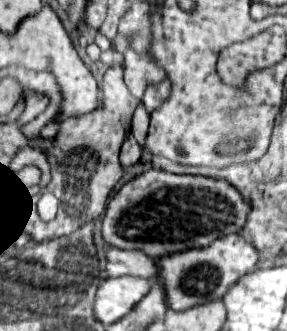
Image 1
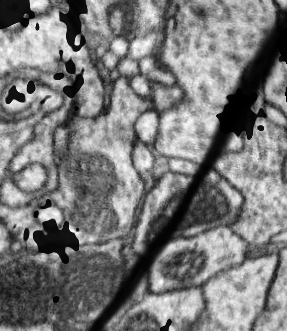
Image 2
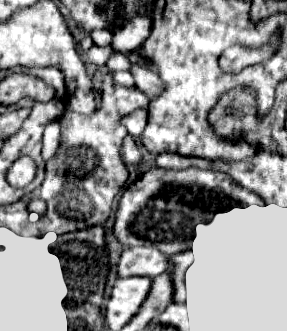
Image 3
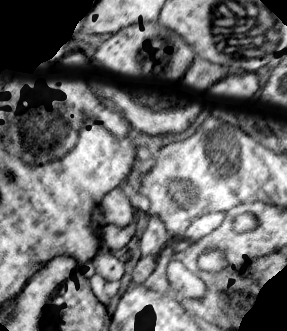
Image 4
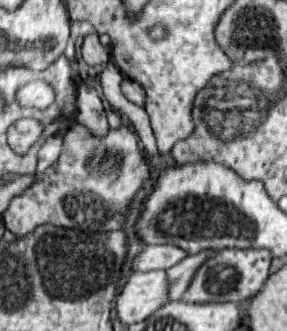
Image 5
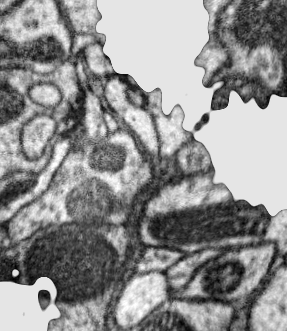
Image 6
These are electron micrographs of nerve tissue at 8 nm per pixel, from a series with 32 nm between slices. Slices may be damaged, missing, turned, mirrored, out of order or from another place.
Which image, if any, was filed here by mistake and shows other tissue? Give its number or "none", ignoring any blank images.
none

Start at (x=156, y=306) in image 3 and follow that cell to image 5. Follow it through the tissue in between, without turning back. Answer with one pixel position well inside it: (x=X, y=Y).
(x=180, y=276)

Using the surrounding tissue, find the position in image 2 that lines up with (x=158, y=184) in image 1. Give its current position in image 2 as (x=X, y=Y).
(x=176, y=187)

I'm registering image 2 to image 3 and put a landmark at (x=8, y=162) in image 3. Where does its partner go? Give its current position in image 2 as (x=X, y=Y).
(x=18, y=167)

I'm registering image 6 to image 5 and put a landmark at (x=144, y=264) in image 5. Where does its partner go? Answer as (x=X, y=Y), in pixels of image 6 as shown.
(x=139, y=266)

